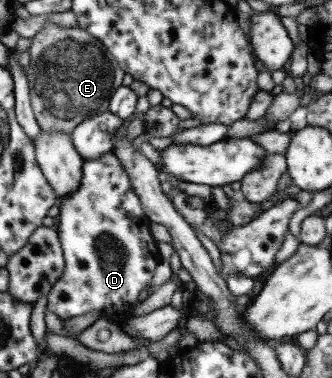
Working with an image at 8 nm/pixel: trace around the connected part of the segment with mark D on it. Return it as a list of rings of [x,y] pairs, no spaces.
[[[108,151],[98,156],[96,160],[83,160],[78,187],[76,187],[76,189],[74,189],[68,197],[62,197],[62,201],[60,201],[59,211],[57,214],[58,227],[55,231],[57,232],[62,251],[63,271],[46,295],[46,311],[52,312],[52,314],[62,321],[68,318],[74,318],[74,316],[89,313],[90,311],[99,311],[100,316],[98,318],[108,318],[118,322],[120,325],[124,324],[124,322],[128,321],[128,319],[133,316],[133,307],[137,304],[137,302],[139,302],[138,294],[140,294],[140,290],[146,290],[146,288],[149,288],[154,268],[156,264],[158,264],[158,261],[161,260],[156,247],[157,241],[153,239],[153,236],[149,231],[152,222],[144,215],[140,200],[138,200],[138,196],[134,194],[134,190],[132,186],[130,186],[129,177],[126,175],[125,170],[122,169],[122,166],[118,163],[117,159],[118,158],[116,158],[111,151]]]

